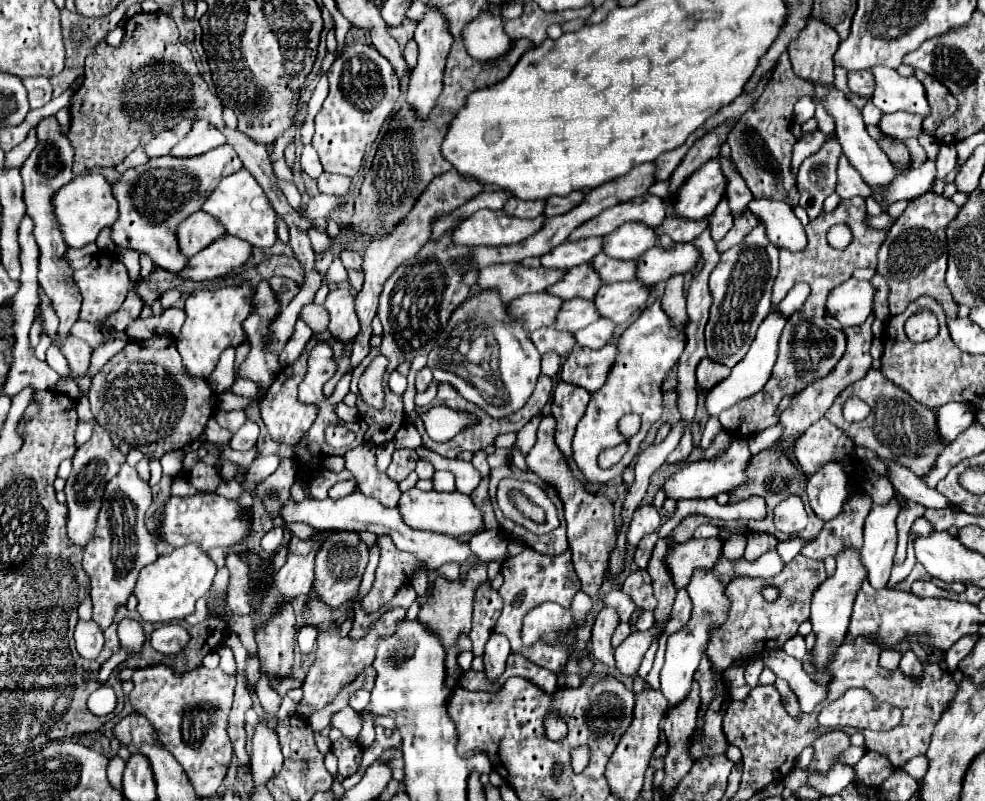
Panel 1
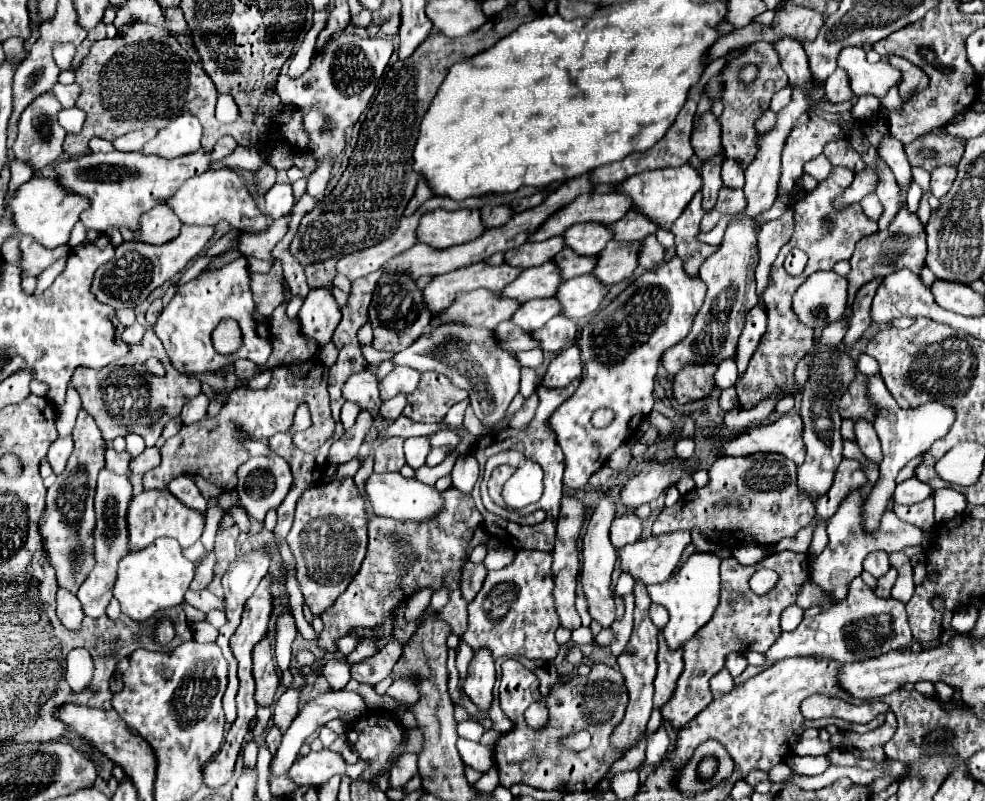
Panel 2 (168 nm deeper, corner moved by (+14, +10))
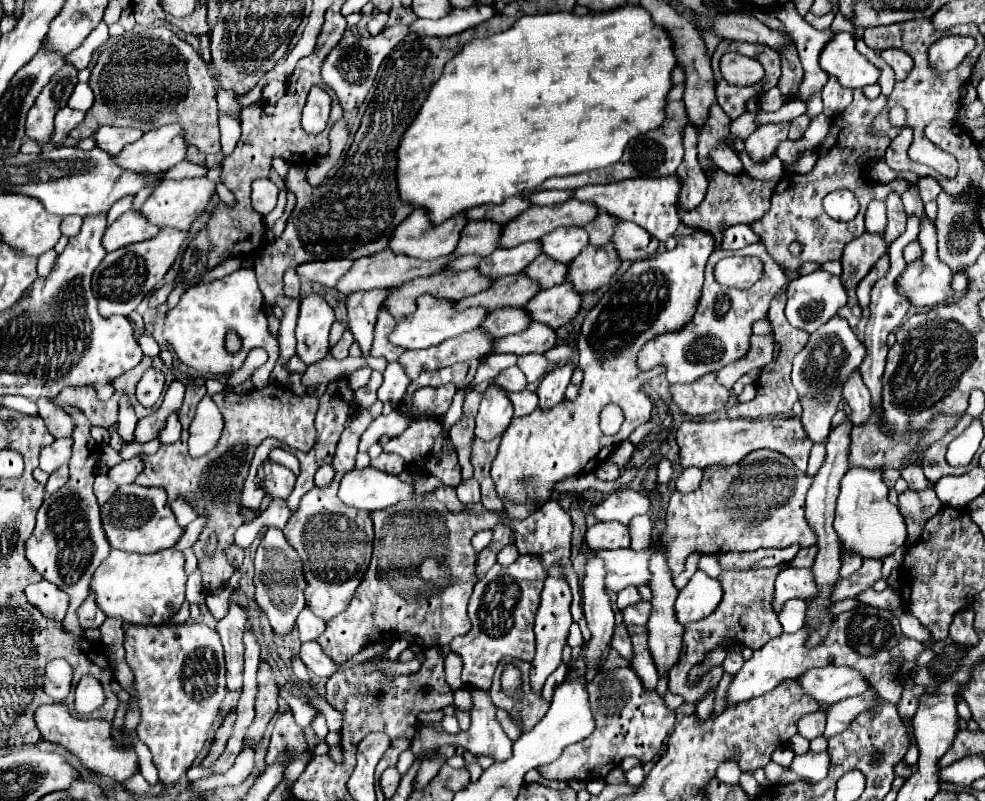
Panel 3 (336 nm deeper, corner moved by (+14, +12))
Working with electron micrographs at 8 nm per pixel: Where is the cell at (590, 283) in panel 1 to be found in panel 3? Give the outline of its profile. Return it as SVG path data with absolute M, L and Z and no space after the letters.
M514 274L504 276L502 280L494 280L490 288L456 302L454 308L456 310L472 306L482 306L486 310L496 310L504 306L522 308L522 304L526 304L526 300L530 300L530 296L534 296L536 292L540 292L540 288L538 284L534 284L534 280L526 280L526 276L522 274Z

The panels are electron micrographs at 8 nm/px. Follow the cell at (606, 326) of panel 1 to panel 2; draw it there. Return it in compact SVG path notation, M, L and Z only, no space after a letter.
M554 316L546 326L534 332L534 338L540 340L540 348L544 352L560 352L566 344L576 340L576 324L566 316Z

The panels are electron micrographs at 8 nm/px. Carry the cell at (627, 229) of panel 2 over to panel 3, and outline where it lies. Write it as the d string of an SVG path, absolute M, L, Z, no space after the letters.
M598 212L598 216L586 228L588 236L590 236L590 244L592 246L608 244L610 242L610 232L614 232L614 224L618 224L618 218L608 216L606 212Z

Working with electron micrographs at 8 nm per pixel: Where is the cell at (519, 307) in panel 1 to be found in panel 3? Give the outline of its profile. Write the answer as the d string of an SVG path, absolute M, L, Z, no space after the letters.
M420 296L416 300L416 312L398 318L398 324L390 332L388 340L400 348L432 348L448 338L456 338L464 332L478 328L478 322L482 322L482 316L486 316L484 308L468 308L462 312L454 312L454 306L450 300L434 300L432 296Z

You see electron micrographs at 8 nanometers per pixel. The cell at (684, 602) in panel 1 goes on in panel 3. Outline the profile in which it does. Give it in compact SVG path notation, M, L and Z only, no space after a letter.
M638 602L634 606L628 606L622 610L622 620L626 624L638 624L638 626L646 626L650 618L650 602Z

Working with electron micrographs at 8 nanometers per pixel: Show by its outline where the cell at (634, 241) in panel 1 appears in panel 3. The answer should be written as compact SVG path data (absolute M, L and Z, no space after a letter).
M556 228L554 232L542 236L542 254L556 262L568 264L588 246L588 234L584 228Z

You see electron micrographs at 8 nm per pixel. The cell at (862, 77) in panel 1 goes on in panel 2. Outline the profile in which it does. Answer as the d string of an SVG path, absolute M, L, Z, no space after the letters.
M838 68L834 74L830 74L830 78L826 78L824 82L826 86L826 96L830 98L830 102L846 102L852 98L852 90L850 90L850 78L846 74L846 70Z

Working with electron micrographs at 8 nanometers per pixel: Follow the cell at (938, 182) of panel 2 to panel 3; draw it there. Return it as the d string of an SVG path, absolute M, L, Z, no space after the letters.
M920 178L918 180L918 188L920 188L920 198L922 202L928 202L928 200L936 200L936 194L940 194L940 186L936 184L934 178Z

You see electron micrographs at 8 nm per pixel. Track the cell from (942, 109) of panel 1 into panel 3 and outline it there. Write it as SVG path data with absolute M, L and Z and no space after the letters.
M882 50L880 56L892 66L892 70L896 74L896 80L904 80L910 74L912 60L906 52L902 52L902 50Z

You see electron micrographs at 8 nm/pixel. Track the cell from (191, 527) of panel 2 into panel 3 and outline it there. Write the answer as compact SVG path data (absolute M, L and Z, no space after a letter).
M136 484L120 486L118 492L100 506L102 514L102 528L112 548L124 552L138 552L138 554L152 554L164 548L172 548L178 538L182 536L182 528L178 528L170 504L166 502L164 488L144 488Z

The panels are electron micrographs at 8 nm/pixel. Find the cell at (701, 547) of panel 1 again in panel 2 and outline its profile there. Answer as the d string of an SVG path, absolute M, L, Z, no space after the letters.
M676 530L660 536L650 536L624 546L620 556L620 566L634 578L646 584L660 584L678 566L684 548L690 544L688 530Z

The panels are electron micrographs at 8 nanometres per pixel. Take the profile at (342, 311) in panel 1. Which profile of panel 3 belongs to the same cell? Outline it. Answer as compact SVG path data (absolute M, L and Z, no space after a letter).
M306 296L300 302L300 316L296 326L296 356L306 364L314 364L328 354L328 332L334 324L334 312L328 302L318 296Z

